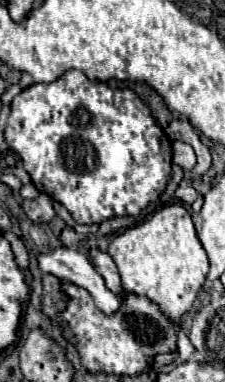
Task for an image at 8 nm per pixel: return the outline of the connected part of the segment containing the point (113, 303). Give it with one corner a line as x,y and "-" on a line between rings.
61,245
61,247
39,253
37,261
39,261
39,269
43,273
51,273
59,279
71,281
71,283
87,289
93,295
95,305
103,313
115,313
119,309
121,299
105,287
103,279
97,275
93,265
89,263
89,257
83,255
81,251

